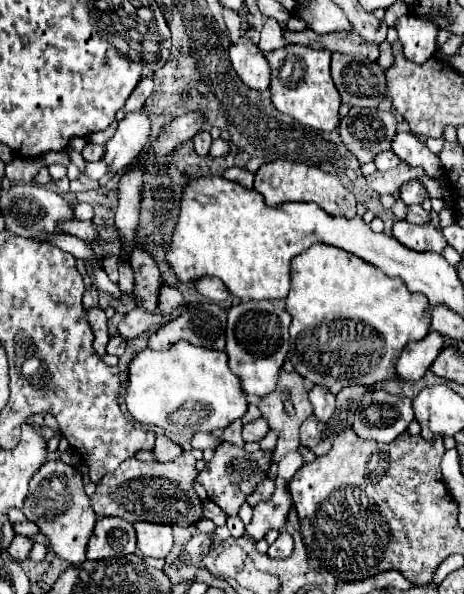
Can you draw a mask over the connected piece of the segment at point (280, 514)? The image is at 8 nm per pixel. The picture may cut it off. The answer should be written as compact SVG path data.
M275 476L273 498L267 502L259 502L253 508L253 520L247 526L247 534L253 540L261 540L269 530L283 530L291 504L293 502L287 490L287 480L283 476Z

